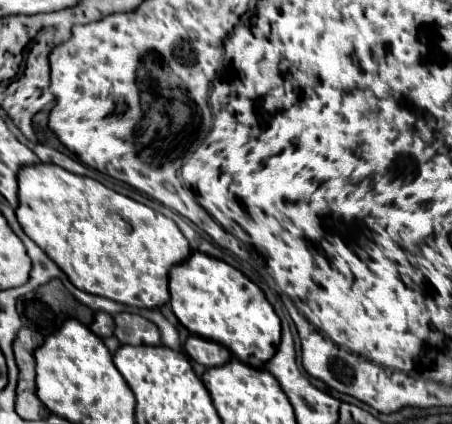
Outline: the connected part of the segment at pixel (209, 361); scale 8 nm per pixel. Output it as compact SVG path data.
M192 335L186 341L186 351L196 363L202 363L206 367L218 367L230 359L230 351L224 345L198 335Z

